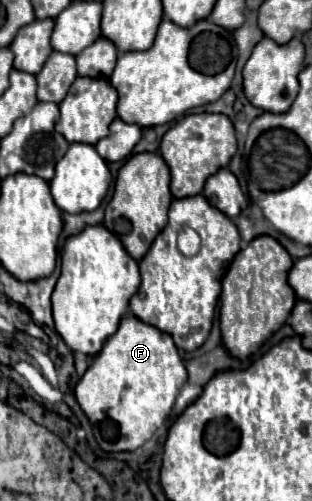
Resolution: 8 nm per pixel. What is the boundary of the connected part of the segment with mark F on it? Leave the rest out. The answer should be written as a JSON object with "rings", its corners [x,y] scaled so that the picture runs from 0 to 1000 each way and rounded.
{"rings":[[[404,631],[244,770],[244,798],[282,830],[314,890],[340,902],[436,898],[538,834],[564,790],[603,758],[558,679],[436,631]]]}

